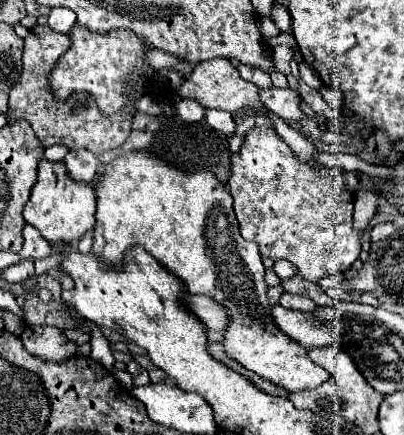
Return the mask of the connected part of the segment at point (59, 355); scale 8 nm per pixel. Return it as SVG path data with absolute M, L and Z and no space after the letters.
M30 326L20 334L24 346L44 360L62 362L76 354L76 346L54 326Z

